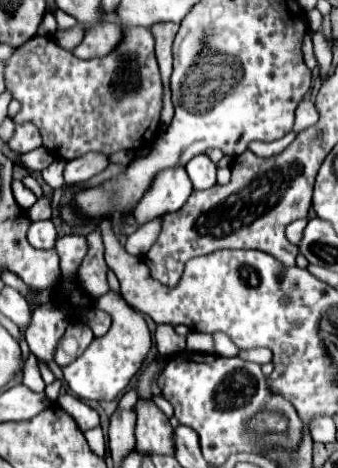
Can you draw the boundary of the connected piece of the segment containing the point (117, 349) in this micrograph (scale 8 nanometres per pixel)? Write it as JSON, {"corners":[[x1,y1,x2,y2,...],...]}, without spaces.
{"corners":[[107,292,105,296,101,296,97,300,97,308,113,318,109,332,101,338,95,338,77,360,73,360,63,368,63,374,65,382,77,394,77,398,95,402,113,402,123,394,131,378,139,372,151,348,151,334,143,316,115,292]]}

